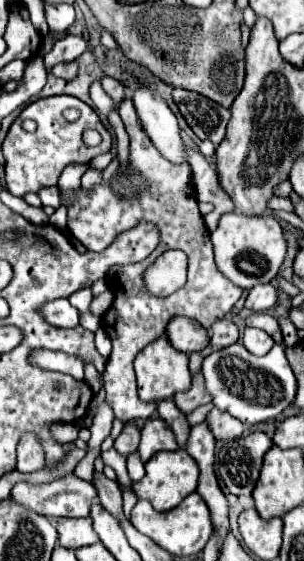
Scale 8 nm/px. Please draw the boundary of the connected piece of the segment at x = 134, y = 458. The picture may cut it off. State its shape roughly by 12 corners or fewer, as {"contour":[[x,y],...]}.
{"contour":[[138,453],[128,457],[128,475],[132,481],[144,477]]}

